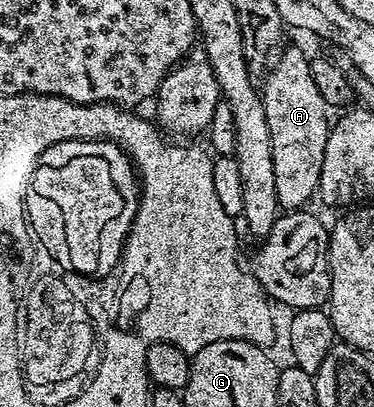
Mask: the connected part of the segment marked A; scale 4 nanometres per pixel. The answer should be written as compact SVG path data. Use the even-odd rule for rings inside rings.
M288 46L280 54L275 66L267 72L261 85L265 121L269 125L269 141L273 141L273 177L277 177L277 201L283 211L298 211L306 208L312 198L316 198L321 181L321 165L325 161L325 145L329 130L327 114L329 108L313 81L311 59L299 47Z

